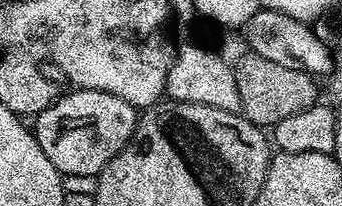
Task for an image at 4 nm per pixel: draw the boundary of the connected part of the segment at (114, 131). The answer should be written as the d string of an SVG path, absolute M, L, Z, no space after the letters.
M80 88L70 91L58 102L42 108L35 115L37 123L32 123L31 129L39 148L43 148L43 156L55 164L62 176L96 176L133 139L139 110L127 100L111 96L111 92Z

